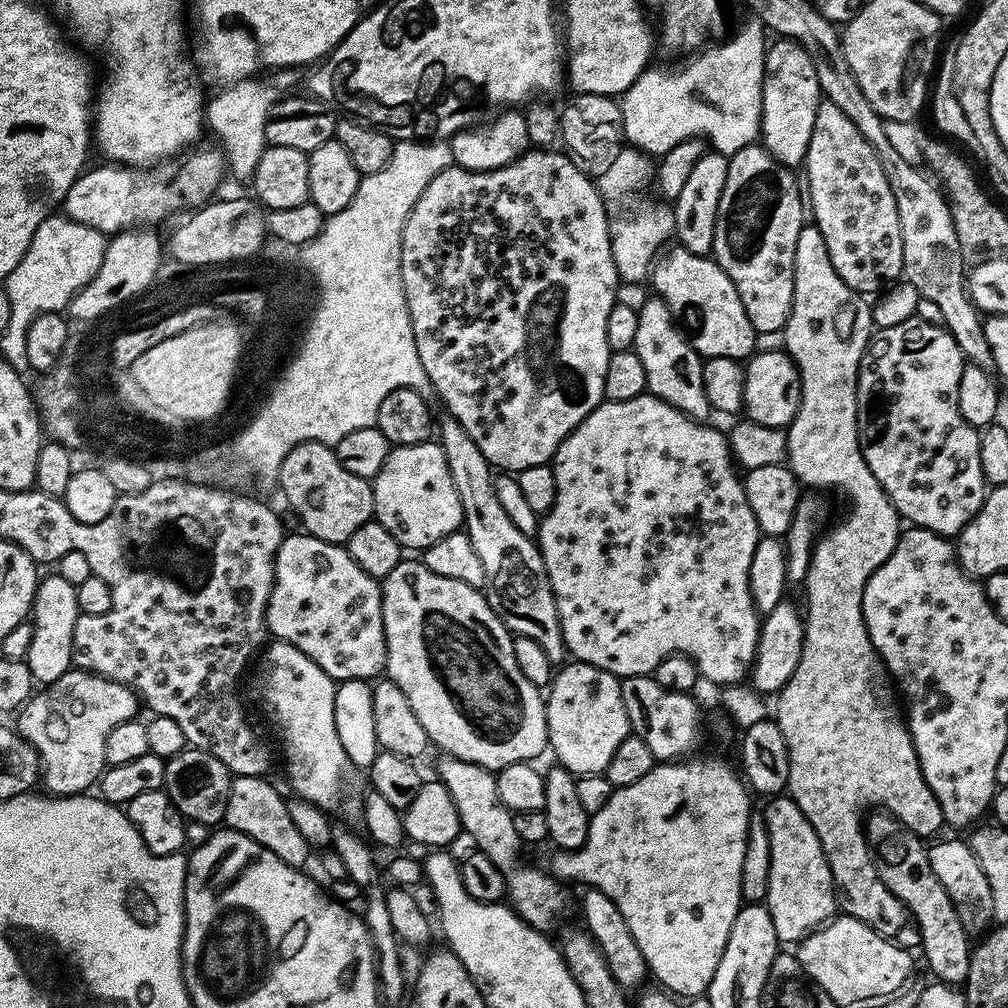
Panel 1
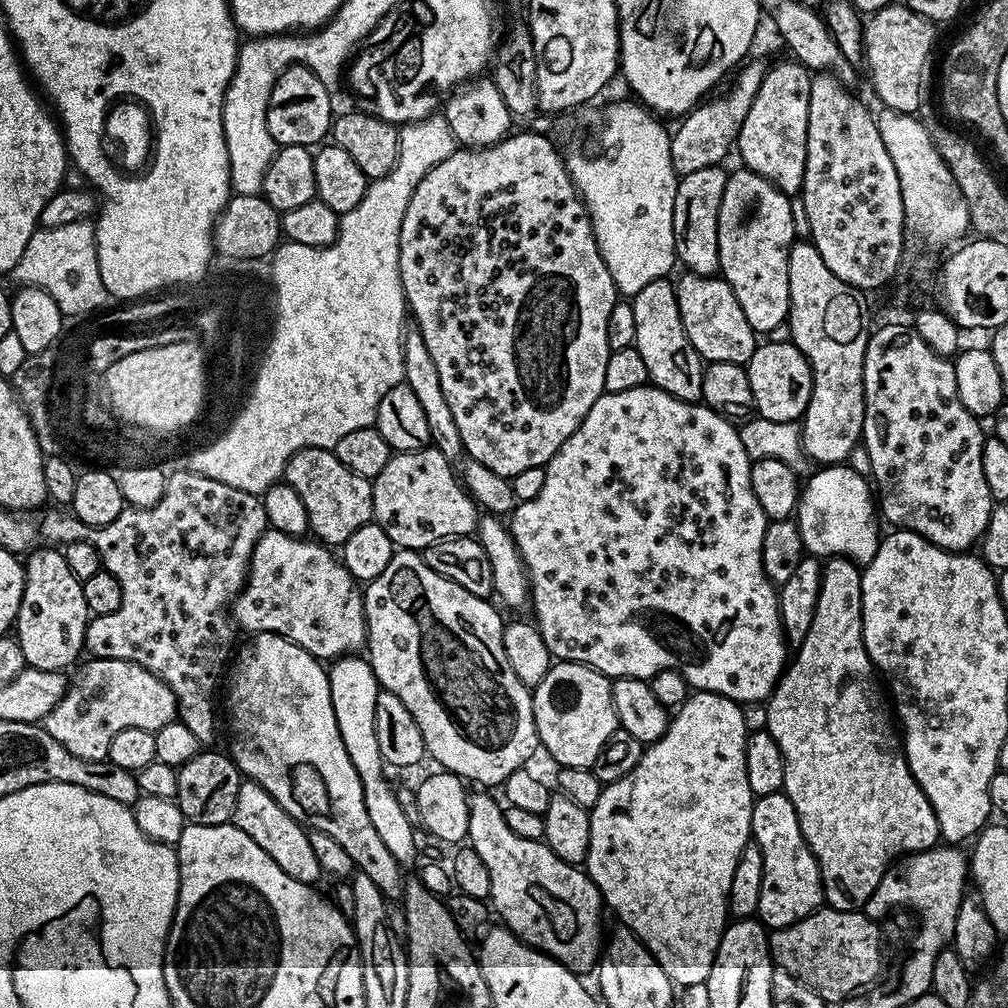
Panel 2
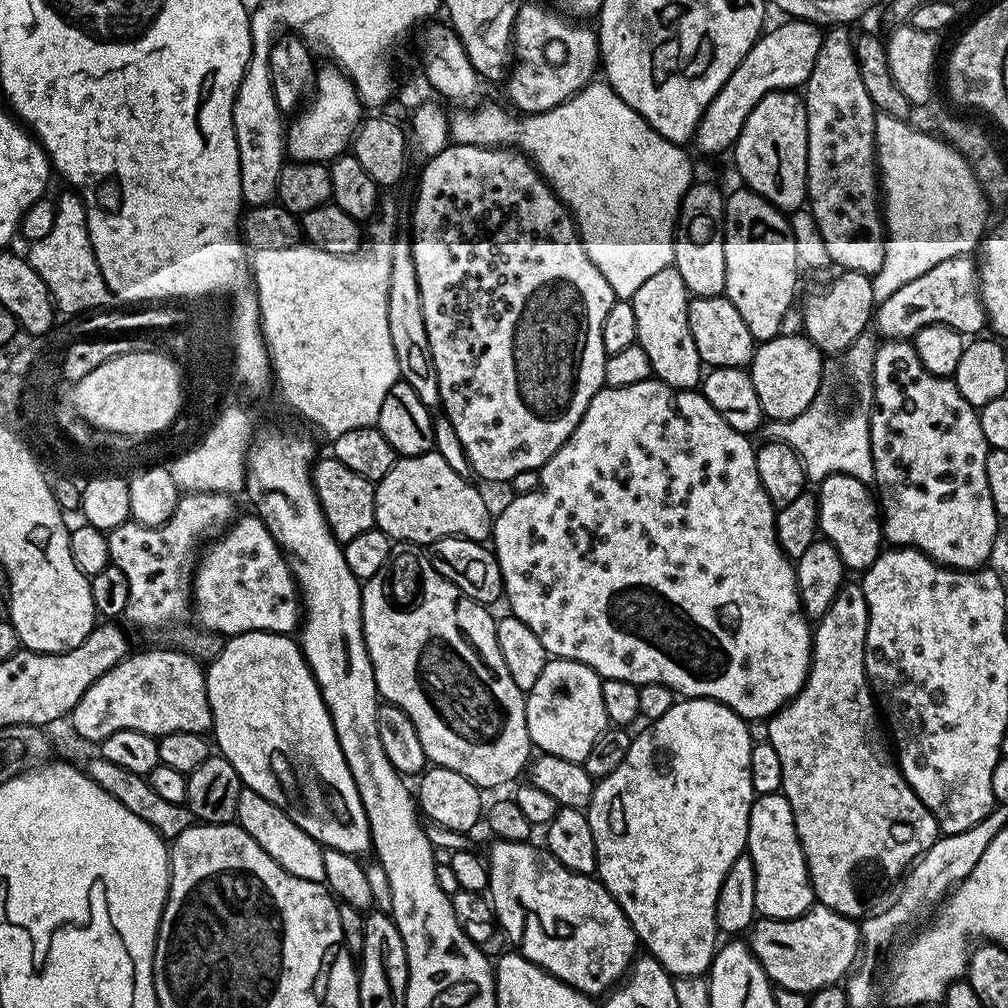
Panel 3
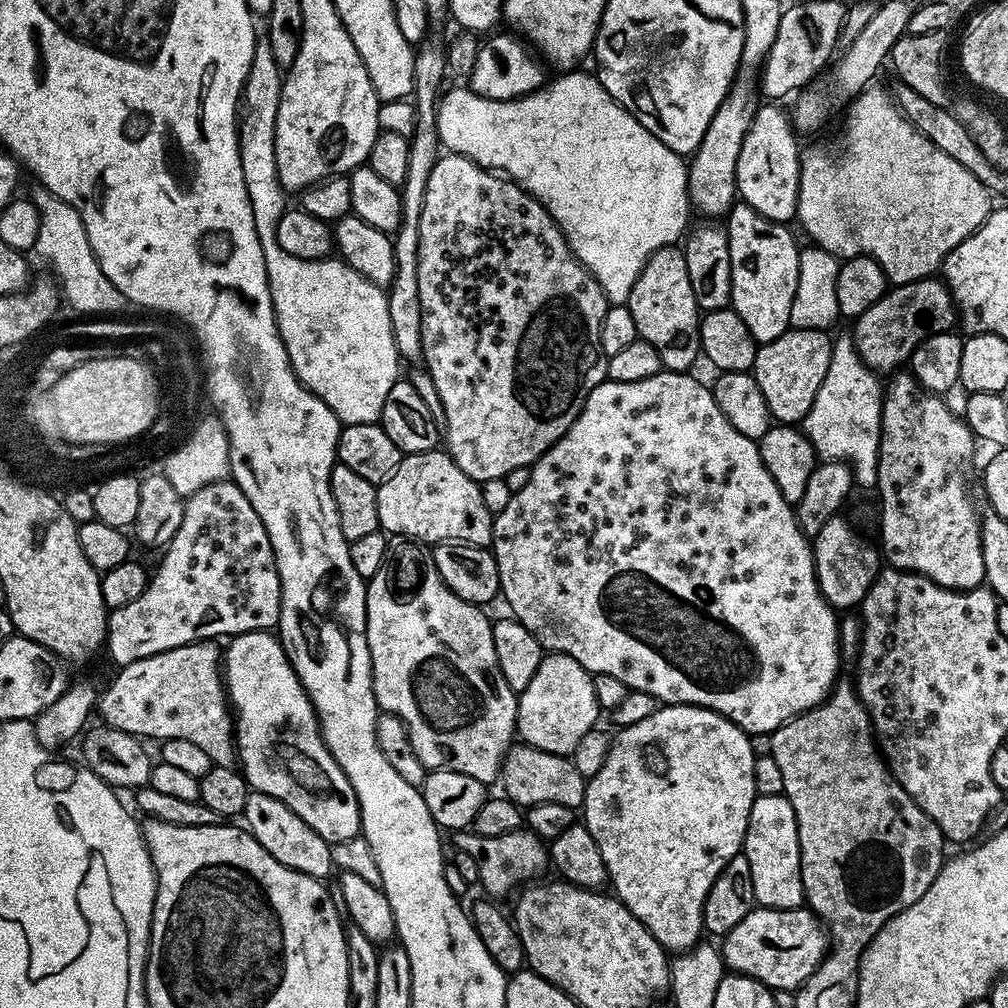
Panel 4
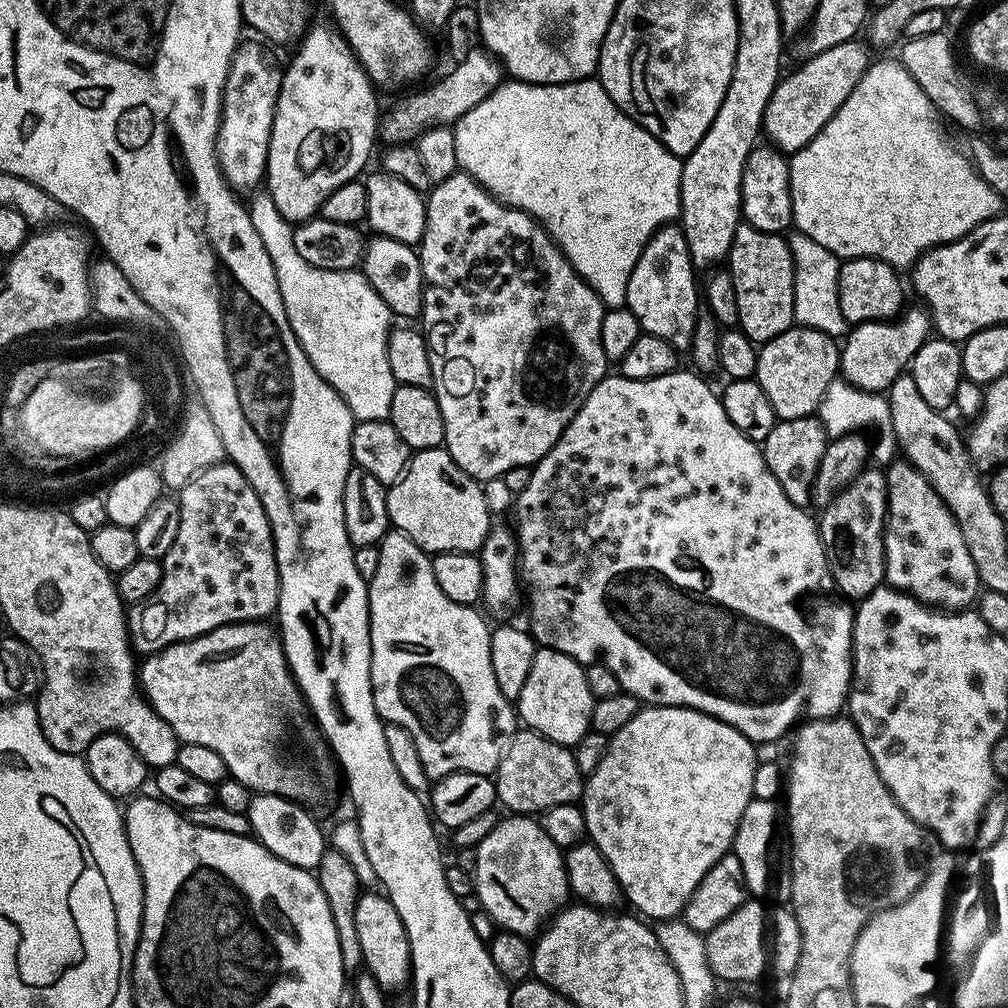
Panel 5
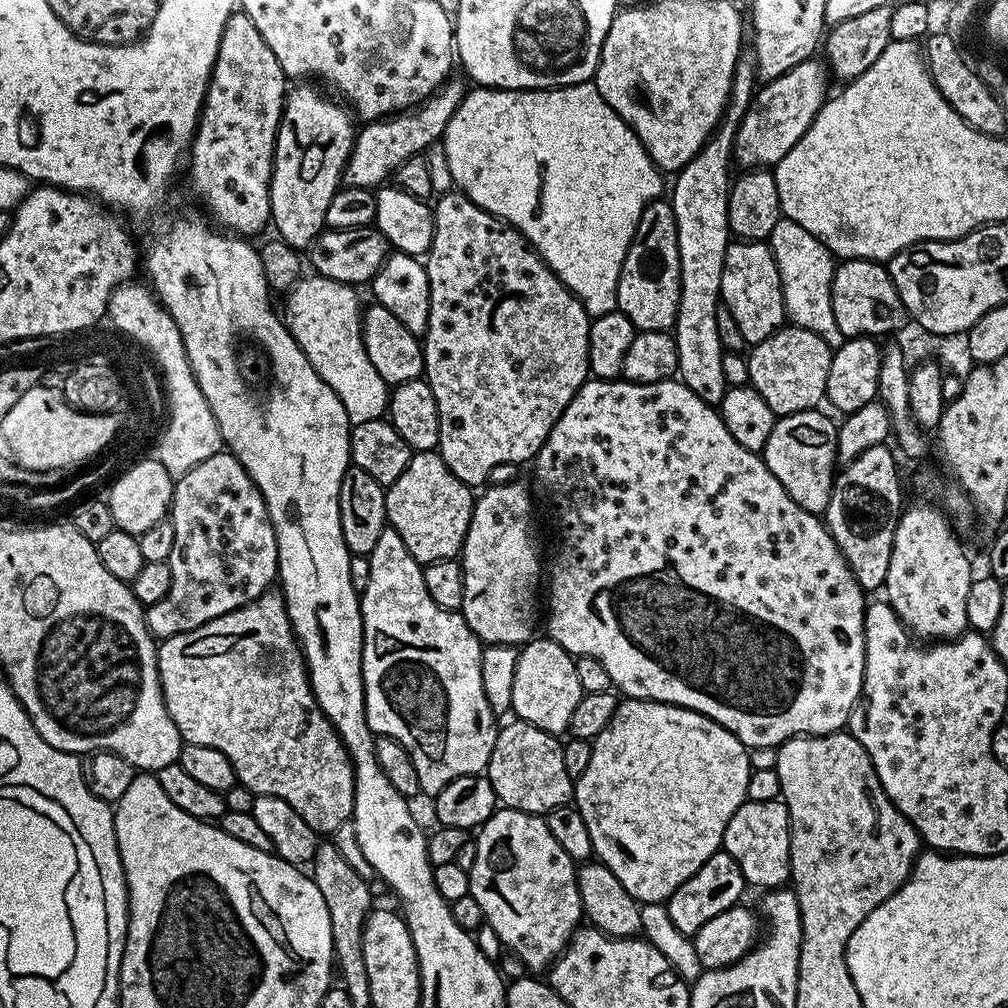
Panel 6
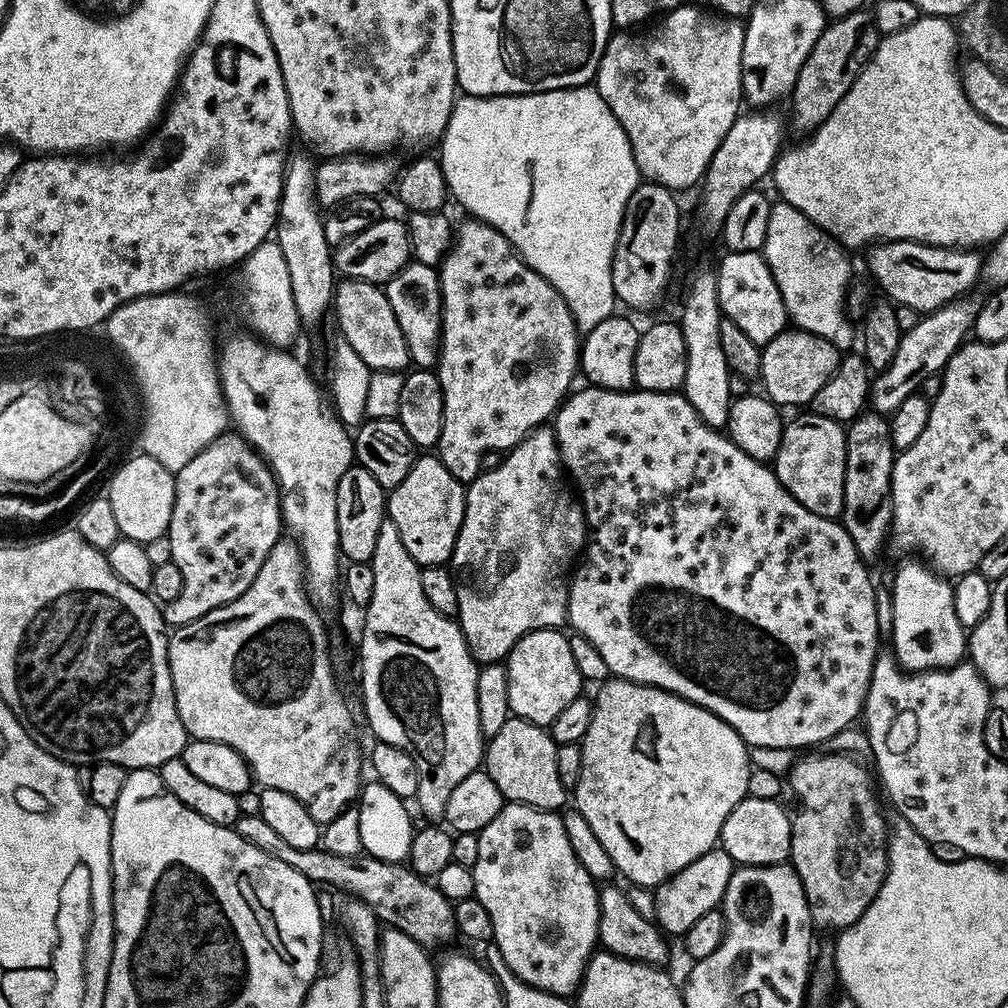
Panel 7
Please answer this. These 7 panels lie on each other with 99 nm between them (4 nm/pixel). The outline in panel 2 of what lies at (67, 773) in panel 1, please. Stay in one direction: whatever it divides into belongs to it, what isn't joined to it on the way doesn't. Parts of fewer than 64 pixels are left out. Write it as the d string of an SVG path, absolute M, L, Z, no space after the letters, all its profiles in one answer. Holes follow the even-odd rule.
M92 658L87 662L89 664L81 663L71 673L64 697L42 721L43 728L58 738L70 754L87 760L106 760L114 734L123 728L156 733L159 728L177 719L176 696L171 686L159 680L150 670L125 660Z

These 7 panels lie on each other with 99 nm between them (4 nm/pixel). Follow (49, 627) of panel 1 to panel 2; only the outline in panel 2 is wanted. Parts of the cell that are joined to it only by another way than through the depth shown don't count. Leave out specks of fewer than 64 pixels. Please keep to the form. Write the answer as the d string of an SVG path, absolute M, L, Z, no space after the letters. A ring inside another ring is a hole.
M56 546L37 547L24 564L24 593L14 625L14 635L22 646L25 665L51 672L71 669L81 659L80 652L82 656L85 651L84 636L88 632L89 619L90 613L86 606L83 583L74 578L74 574L70 574L70 566L66 566L63 551Z

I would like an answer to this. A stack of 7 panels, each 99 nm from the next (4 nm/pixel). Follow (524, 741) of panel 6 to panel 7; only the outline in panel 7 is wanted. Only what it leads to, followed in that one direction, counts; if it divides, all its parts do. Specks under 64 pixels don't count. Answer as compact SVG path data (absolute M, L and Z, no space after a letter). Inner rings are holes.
M511 715L506 726L487 741L482 768L490 778L494 778L494 786L498 786L505 801L541 808L544 812L556 812L565 807L566 796L566 789L558 779L556 746L547 727Z

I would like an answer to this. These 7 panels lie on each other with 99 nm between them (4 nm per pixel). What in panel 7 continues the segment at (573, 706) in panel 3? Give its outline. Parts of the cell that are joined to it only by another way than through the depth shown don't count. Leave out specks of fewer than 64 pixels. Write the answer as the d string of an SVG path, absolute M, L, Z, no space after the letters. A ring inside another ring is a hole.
M539 628L530 634L526 634L510 650L506 661L508 669L508 685L510 686L510 706L512 715L520 716L541 726L550 726L558 714L562 714L565 706L570 706L574 698L582 694L582 681L578 674L578 666L574 666L574 654L570 654L570 642L568 636L558 628Z

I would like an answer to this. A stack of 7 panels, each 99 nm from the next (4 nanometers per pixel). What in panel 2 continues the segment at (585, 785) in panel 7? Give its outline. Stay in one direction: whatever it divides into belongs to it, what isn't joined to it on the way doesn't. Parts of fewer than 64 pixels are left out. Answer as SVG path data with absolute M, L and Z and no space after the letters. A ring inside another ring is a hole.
M693 691L681 708L675 709L674 715L668 721L668 728L653 744L645 747L642 758L638 758L638 766L626 774L626 778L618 778L618 782L603 785L600 789L598 802L590 810L590 846L586 871L595 882L605 905L613 908L620 917L619 923L625 924L630 931L654 954L658 966L666 970L673 985L702 984L707 981L710 966L714 966L716 951L726 925L730 920L728 910L728 895L730 882L734 878L734 866L738 866L738 858L742 850L750 843L752 835L752 805L754 797L750 790L750 782L746 782L746 742L750 735L750 727L744 721L745 709L736 701L722 694L713 692Z

